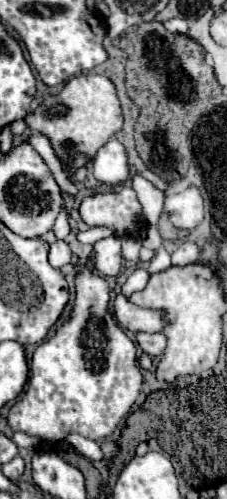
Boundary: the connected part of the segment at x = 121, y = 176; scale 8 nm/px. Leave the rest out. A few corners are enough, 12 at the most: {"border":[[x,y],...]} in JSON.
{"border":[[111,138],[93,158],[95,178],[109,188],[129,178],[123,144]]}

